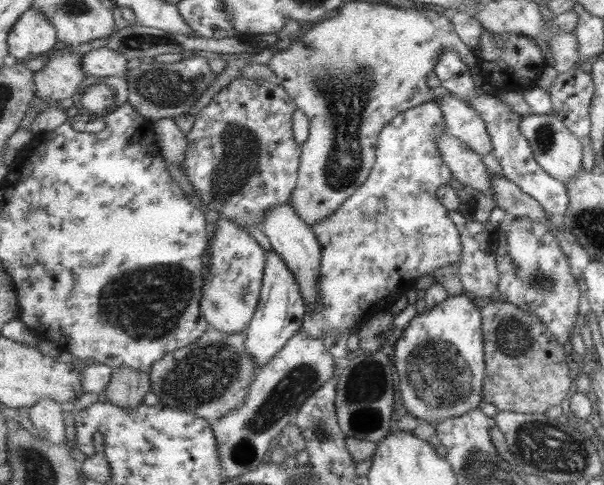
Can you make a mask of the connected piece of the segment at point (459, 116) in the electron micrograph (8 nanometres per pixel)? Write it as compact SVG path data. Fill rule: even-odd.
M452 95L435 97L432 101L441 105L449 134L462 139L479 155L494 153L489 128L475 108Z

